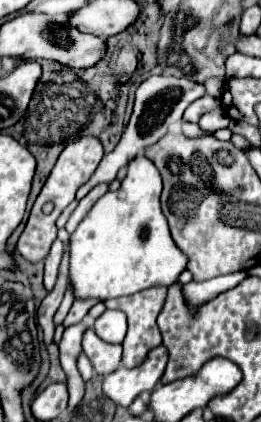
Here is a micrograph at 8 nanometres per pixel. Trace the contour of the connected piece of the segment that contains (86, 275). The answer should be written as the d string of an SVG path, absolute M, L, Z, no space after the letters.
M144 154L128 164L128 174L116 192L106 192L70 238L70 284L76 300L110 300L152 286L172 286L186 268L186 256L176 248L160 208L162 176Z

